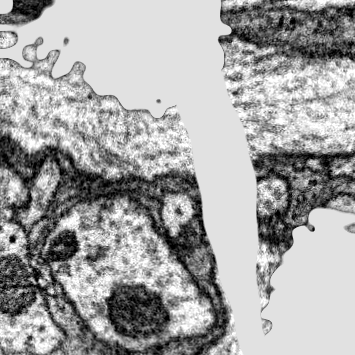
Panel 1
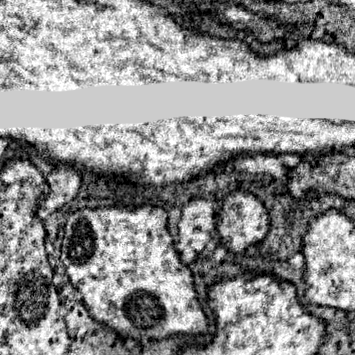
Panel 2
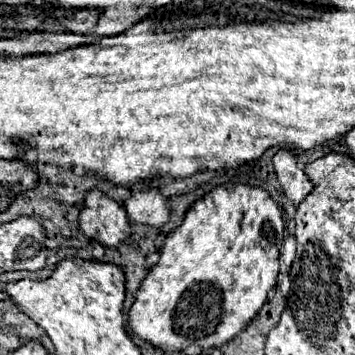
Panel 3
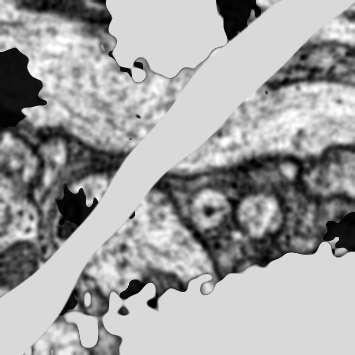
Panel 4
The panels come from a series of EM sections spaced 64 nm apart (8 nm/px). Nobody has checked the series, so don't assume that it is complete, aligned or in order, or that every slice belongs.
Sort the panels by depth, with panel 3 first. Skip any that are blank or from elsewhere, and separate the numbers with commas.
3, 1, 4, 2

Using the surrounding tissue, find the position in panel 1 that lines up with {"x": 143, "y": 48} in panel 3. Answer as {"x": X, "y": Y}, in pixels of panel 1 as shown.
{"x": 232, "y": 55}

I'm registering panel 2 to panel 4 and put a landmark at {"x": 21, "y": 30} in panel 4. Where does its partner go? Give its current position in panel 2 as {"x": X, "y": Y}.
{"x": 36, "y": 17}

